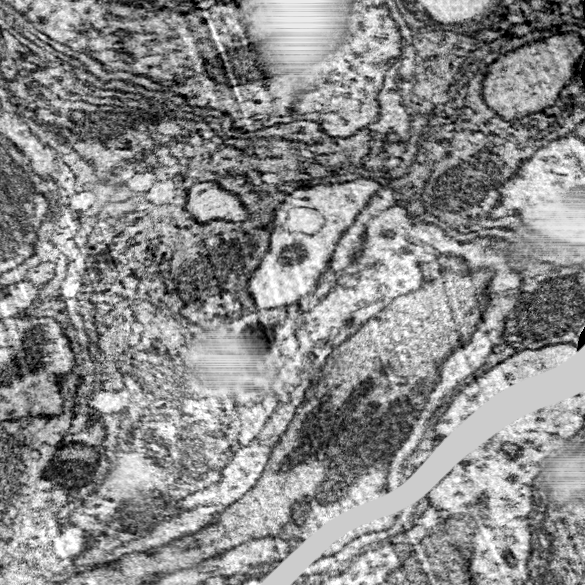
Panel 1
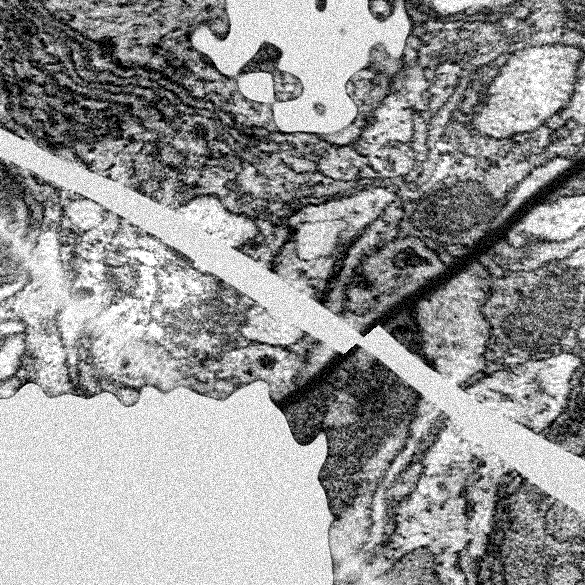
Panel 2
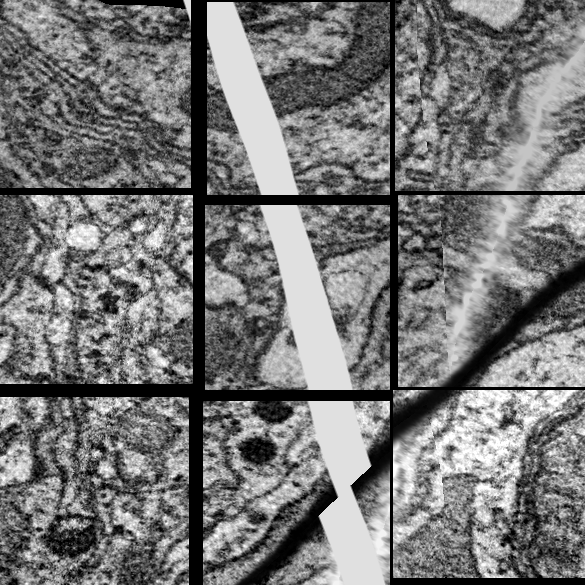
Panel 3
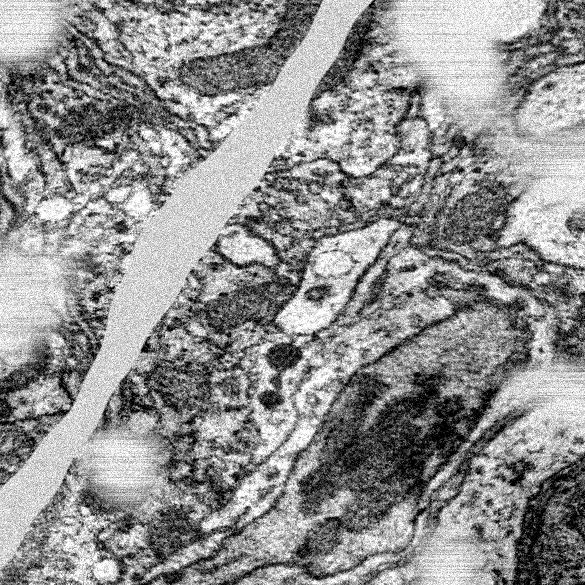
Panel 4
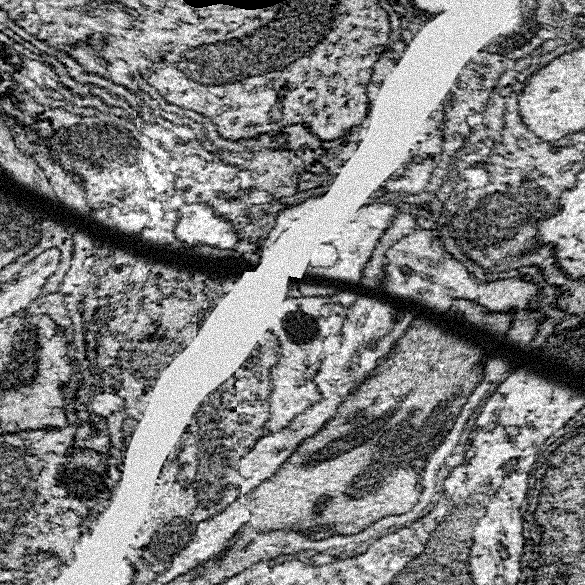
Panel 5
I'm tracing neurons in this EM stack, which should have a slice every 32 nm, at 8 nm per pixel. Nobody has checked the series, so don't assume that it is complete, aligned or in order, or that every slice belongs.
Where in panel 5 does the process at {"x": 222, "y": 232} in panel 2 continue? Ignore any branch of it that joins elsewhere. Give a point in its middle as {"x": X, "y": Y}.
{"x": 198, "y": 224}

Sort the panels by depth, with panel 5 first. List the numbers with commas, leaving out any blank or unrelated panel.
5, 1, 4, 3, 2

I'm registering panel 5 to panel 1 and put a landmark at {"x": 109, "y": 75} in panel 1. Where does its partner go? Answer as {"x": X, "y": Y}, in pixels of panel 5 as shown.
{"x": 84, "y": 82}

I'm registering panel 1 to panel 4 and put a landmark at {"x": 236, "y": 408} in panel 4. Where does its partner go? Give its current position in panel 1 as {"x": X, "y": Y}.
{"x": 213, "y": 395}

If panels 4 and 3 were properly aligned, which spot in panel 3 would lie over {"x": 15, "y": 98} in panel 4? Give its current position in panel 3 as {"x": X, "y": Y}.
{"x": 19, "y": 139}

